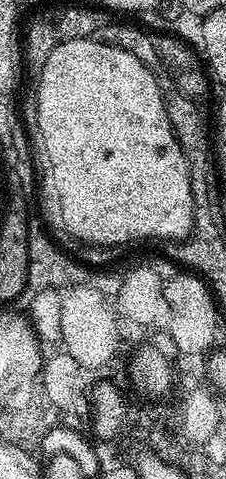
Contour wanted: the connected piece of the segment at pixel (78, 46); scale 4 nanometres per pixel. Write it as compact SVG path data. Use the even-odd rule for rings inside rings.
M74 38L63 42L46 60L46 64L38 71L40 83L36 86L36 127L46 146L46 156L53 168L54 184L58 186L59 199L62 200L62 215L65 220L65 231L76 237L77 243L89 242L94 246L105 248L124 248L127 242L140 242L143 238L172 238L168 240L184 240L192 232L196 205L192 195L192 181L188 171L188 161L172 130L170 120L166 116L164 101L160 95L154 76L130 52L117 46L108 46L92 38Z

